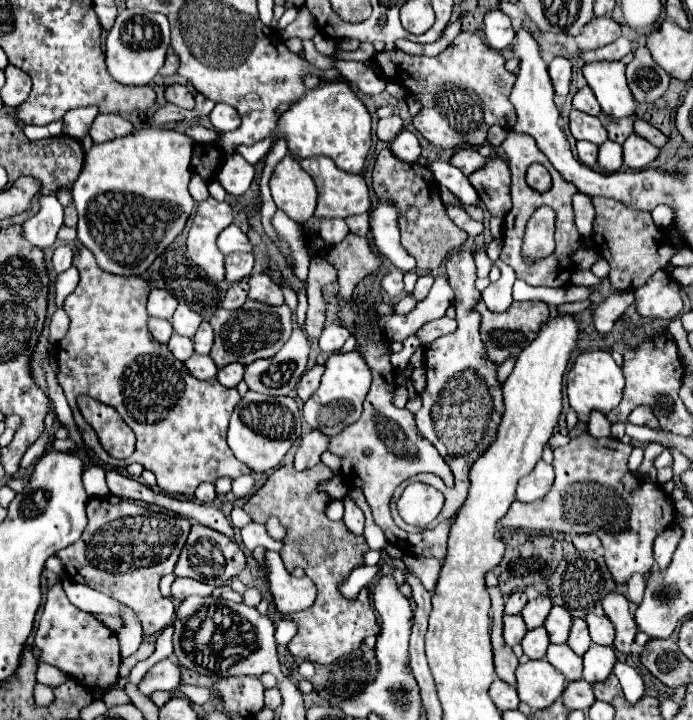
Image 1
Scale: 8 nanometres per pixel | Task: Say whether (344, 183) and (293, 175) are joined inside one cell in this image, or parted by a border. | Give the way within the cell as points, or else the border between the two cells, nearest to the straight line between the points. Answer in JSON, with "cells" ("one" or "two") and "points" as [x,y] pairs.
{"cells":"two","points":[[296,157],[301,168],[311,176],[317,187],[317,205],[314,216],[302,225]]}

